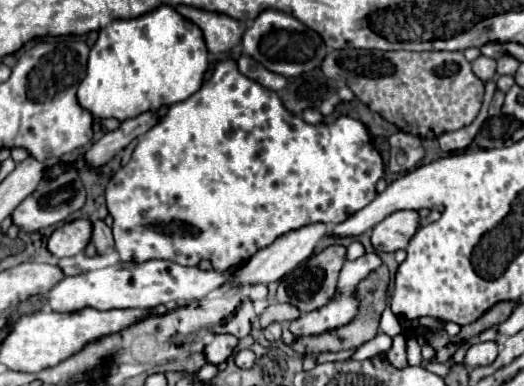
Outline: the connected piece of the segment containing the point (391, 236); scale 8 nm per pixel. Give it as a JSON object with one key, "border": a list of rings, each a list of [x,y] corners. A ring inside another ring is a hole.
{"border":[[[397,210],[373,226],[371,242],[377,252],[395,252],[409,244],[419,230],[417,210]]]}

